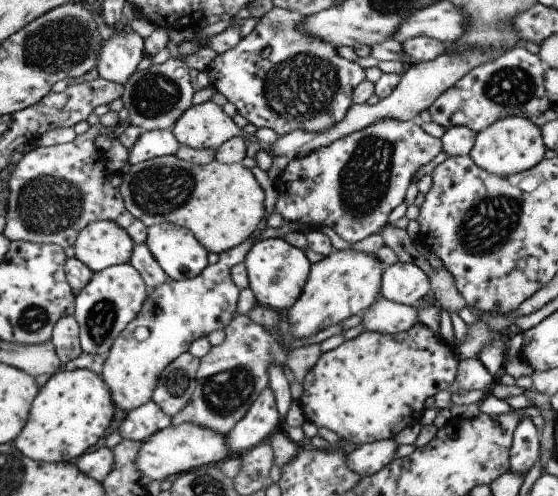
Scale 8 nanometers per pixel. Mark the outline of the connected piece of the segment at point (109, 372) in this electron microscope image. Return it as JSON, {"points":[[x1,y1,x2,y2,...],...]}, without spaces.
{"points":[[252,168,258,182,266,191,267,213,257,231,239,247,220,254,219,260,208,265,202,275,195,279,172,281,149,290,148,298,140,314,126,327,106,356,103,372,100,374,111,389,115,405,127,413,135,411,153,400,160,375,174,363,180,355,189,352,191,344,198,338,206,337,214,330,224,330,234,319,241,288,232,276,237,263,245,262,250,249,266,228,266,218,275,212,280,190,266,171]]}

